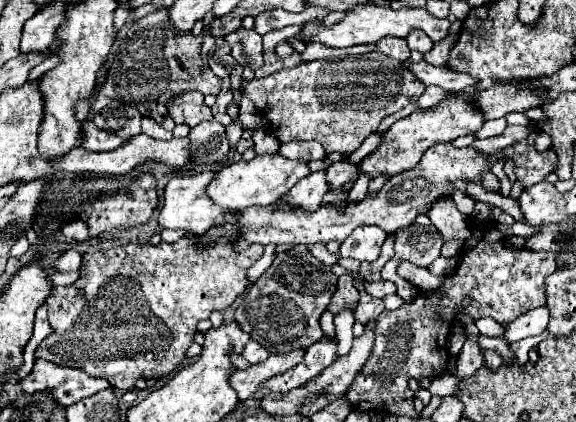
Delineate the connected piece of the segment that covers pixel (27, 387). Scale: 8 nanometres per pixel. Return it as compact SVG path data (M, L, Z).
M34 358L34 368L24 378L18 378L18 386L22 392L28 394L52 388L52 394L64 406L76 404L82 398L88 398L100 390L110 388L108 380L88 376L86 372L80 372L76 368L50 364L44 358Z

